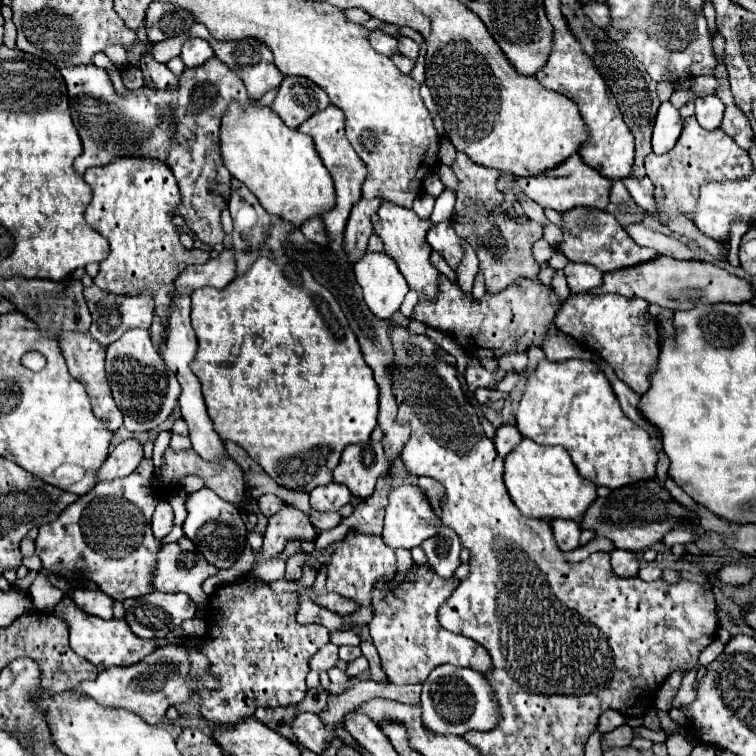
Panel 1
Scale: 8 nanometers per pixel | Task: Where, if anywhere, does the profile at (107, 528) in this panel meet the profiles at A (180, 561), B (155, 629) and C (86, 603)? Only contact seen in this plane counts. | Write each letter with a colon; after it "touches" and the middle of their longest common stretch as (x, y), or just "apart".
A: touches (152, 567)
B: touches (138, 596)
C: touches (106, 594)

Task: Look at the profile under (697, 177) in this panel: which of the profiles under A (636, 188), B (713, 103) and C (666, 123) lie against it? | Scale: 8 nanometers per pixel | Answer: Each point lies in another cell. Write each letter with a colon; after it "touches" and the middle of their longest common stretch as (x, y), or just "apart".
A: touches (654, 196)
B: touches (697, 119)
C: touches (677, 139)

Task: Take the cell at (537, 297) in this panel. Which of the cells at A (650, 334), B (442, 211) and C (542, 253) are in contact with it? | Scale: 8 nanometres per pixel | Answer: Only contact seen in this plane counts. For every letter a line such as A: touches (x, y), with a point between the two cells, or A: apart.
A: touches (556, 312)
B: apart
C: apart

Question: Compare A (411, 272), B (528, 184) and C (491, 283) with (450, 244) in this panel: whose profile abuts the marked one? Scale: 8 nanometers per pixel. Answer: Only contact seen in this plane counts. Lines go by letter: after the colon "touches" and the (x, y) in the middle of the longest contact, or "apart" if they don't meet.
A: touches (427, 241)
B: apart
C: touches (457, 232)

